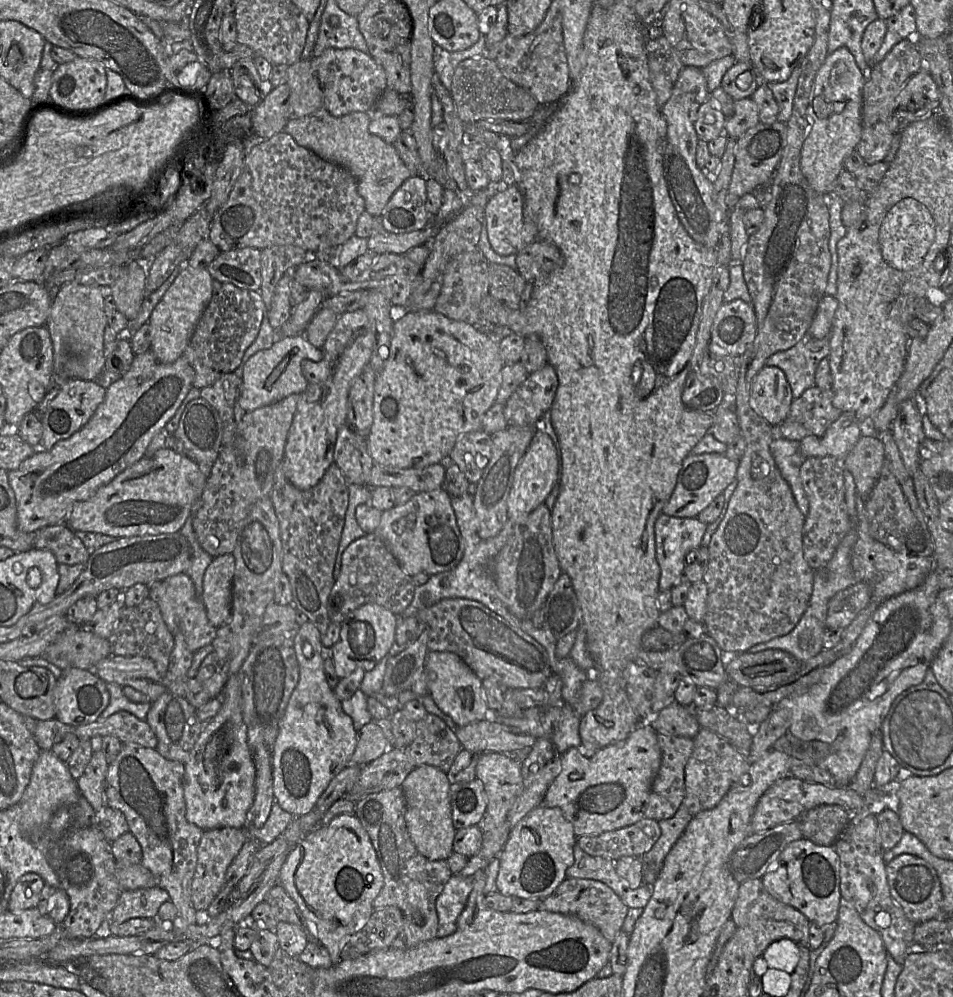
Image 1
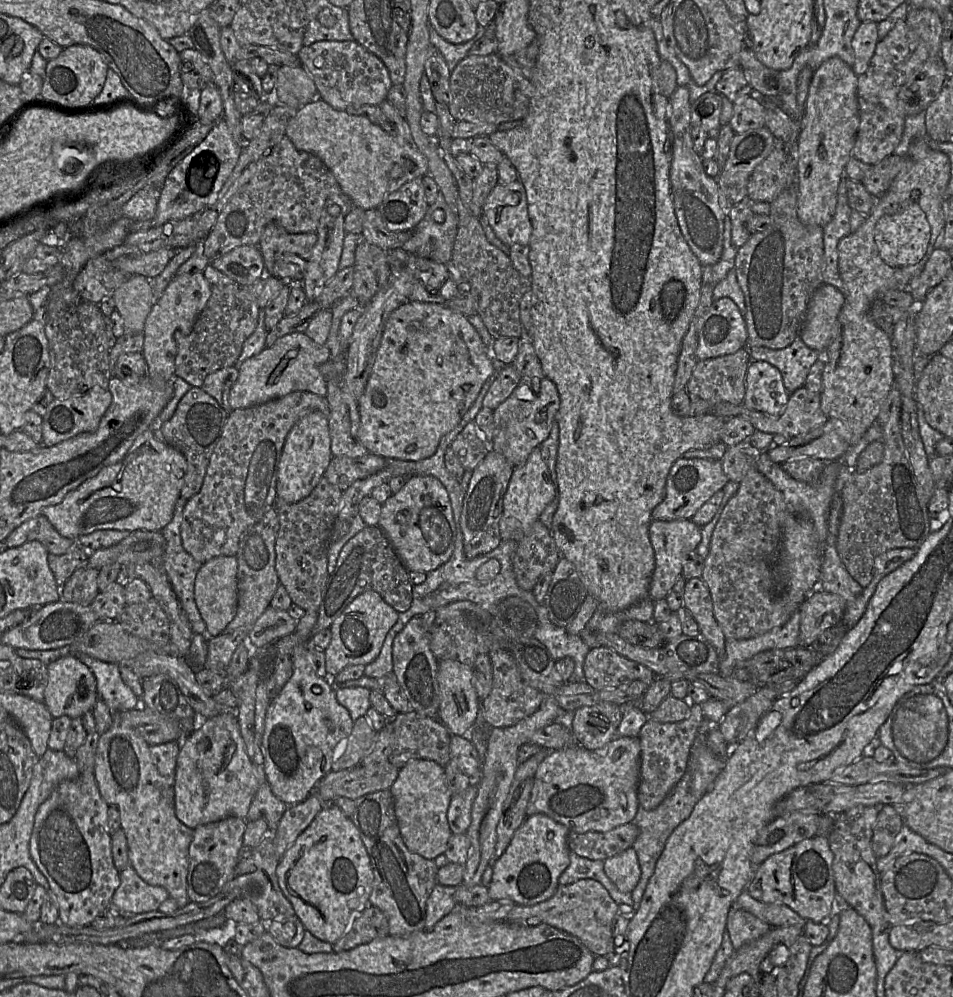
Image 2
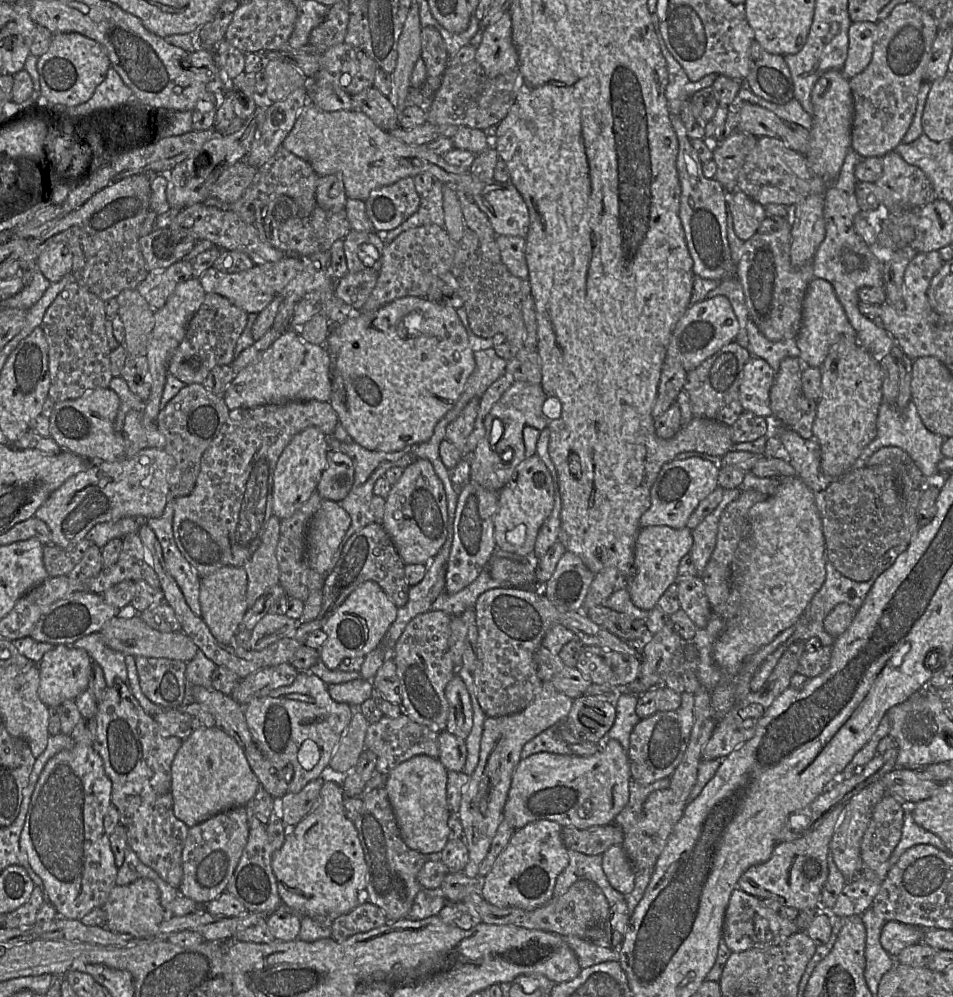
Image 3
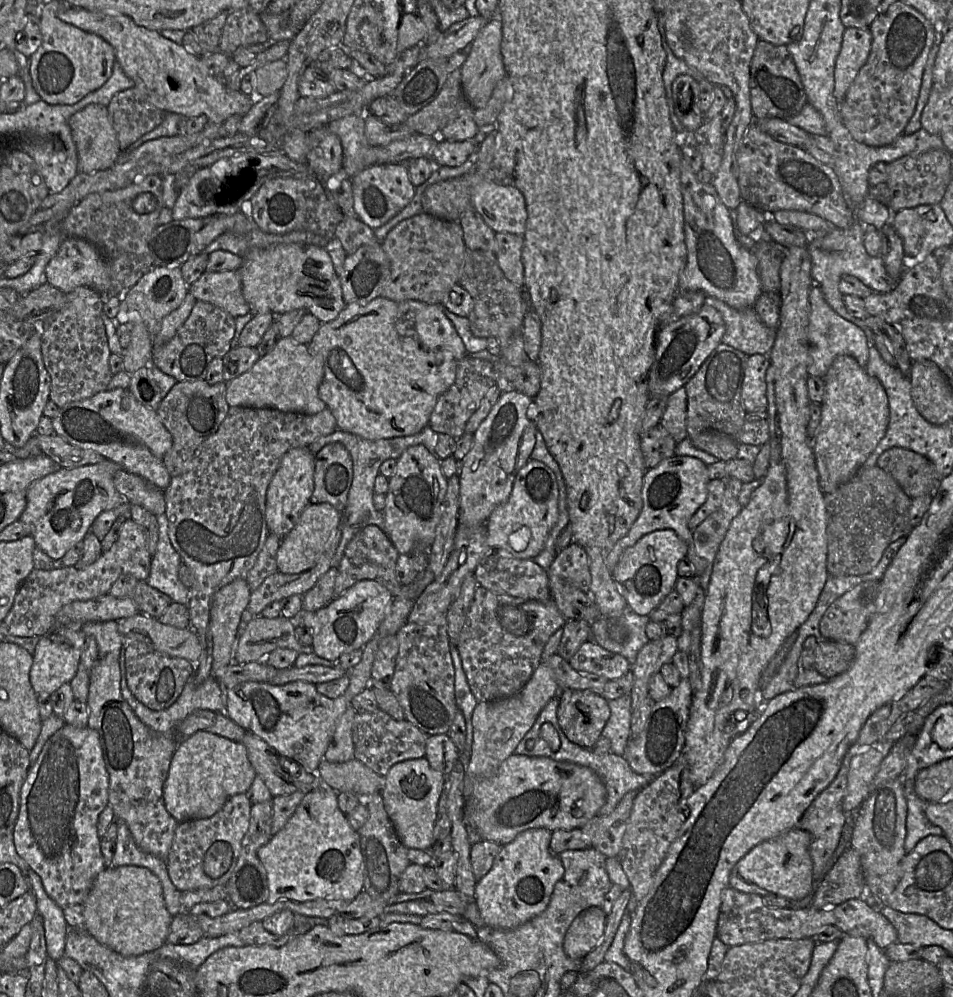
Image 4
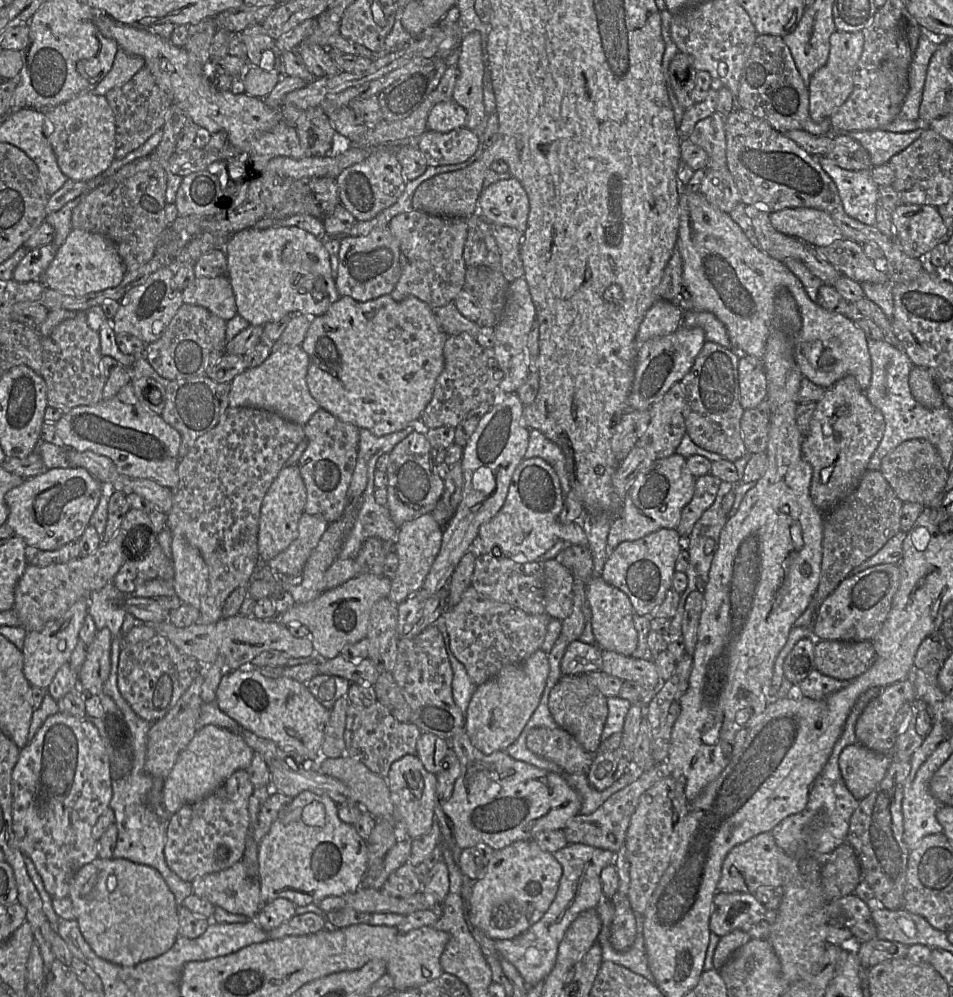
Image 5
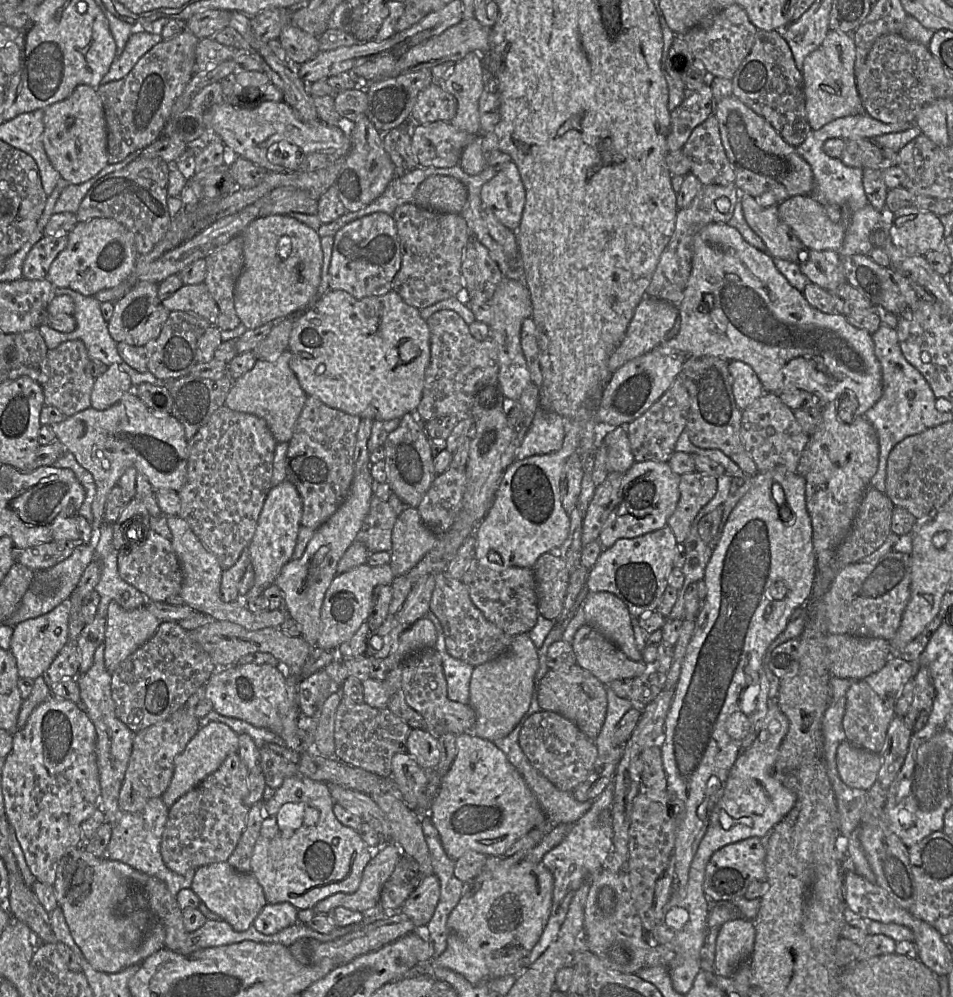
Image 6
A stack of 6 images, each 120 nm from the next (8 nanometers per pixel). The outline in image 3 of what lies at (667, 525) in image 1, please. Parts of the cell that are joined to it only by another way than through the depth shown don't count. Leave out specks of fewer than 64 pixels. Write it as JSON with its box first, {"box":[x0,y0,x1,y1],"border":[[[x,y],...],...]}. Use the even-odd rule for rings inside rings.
{"box":[621,526,693,610],"border":[[[648,526],[639,531],[634,550],[634,574],[621,585],[627,588],[633,604],[653,610],[659,598],[678,580],[678,566],[682,557],[690,554],[693,545],[692,530],[687,526],[675,529],[669,526]]]}

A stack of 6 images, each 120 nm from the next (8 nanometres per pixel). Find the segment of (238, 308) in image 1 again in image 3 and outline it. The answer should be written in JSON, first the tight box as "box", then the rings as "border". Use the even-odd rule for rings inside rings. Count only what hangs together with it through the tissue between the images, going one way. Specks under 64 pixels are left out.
{"box":[168,294,248,384],"border":[[[206,294],[199,310],[189,322],[185,337],[174,351],[168,373],[184,384],[202,384],[210,371],[218,365],[231,365],[234,350],[248,320],[248,313],[233,305],[227,298]]]}

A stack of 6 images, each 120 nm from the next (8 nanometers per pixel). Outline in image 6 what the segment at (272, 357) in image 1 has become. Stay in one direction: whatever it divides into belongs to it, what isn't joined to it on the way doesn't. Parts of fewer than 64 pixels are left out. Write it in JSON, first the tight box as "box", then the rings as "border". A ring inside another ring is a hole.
{"box":[224,349,307,443],"border":[[[287,349],[273,359],[257,360],[251,370],[233,380],[224,405],[233,411],[264,419],[278,443],[288,443],[291,440],[295,424],[307,399],[307,394],[290,368],[291,357],[292,354]]]}

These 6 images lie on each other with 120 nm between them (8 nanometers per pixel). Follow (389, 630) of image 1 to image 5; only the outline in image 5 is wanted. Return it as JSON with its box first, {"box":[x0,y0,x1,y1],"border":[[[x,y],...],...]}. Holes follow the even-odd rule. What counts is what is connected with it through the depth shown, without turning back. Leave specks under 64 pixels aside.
{"box":[260,574,392,659],"border":[[[358,574],[357,576],[349,579],[347,582],[345,582],[342,585],[332,588],[330,590],[324,591],[319,597],[317,597],[316,599],[314,599],[310,602],[303,603],[303,604],[294,604],[286,612],[275,615],[275,617],[273,617],[274,619],[260,619],[260,620],[279,621],[285,625],[288,625],[291,622],[300,622],[301,624],[305,625],[310,630],[310,637],[311,637],[316,654],[319,654],[319,656],[322,656],[325,659],[333,659],[336,656],[340,655],[340,653],[345,645],[356,643],[356,642],[360,641],[362,638],[367,636],[371,609],[378,600],[389,596],[391,582],[392,582],[392,580],[387,576],[377,576],[374,574]]]}

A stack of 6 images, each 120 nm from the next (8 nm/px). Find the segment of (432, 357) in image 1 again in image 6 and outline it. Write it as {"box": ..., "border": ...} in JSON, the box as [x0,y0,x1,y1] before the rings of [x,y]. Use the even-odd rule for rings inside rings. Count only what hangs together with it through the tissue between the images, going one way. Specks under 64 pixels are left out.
{"box":[288,290,431,421],"border":[[[329,290],[309,309],[305,309],[300,317],[294,320],[288,350],[292,354],[289,363],[290,368],[295,373],[301,388],[308,396],[316,397],[331,408],[359,418],[369,418],[373,421],[400,419],[405,414],[416,411],[421,401],[425,372],[431,358],[430,331],[427,321],[421,317],[419,309],[407,304],[393,290],[381,296],[368,296],[362,299],[356,299],[344,290]]]}

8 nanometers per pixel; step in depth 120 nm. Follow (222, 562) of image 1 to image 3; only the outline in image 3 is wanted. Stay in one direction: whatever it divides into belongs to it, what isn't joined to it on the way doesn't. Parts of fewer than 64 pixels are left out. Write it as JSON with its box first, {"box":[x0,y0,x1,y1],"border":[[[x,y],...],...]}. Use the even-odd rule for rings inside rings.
{"box":[200,566,248,645],"border":[[[226,566],[200,580],[201,618],[213,637],[224,645],[234,645],[234,636],[248,610],[247,575],[243,567]]]}

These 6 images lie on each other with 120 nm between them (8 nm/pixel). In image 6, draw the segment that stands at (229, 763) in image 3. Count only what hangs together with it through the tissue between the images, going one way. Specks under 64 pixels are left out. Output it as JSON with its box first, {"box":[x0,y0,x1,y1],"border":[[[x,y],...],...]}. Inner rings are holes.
{"box":[161,722,238,808],"border":[[[209,722],[202,726],[196,735],[189,741],[183,752],[175,759],[172,780],[167,790],[161,796],[165,805],[171,808],[180,797],[195,788],[208,775],[215,772],[229,754],[238,752],[238,748],[238,734],[226,724]]]}

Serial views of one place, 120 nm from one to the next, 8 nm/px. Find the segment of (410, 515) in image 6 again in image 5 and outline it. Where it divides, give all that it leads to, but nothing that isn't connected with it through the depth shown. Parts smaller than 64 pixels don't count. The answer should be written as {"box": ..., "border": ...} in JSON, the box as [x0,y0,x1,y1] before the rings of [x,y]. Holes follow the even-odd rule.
{"box":[388,514,443,605],"border":[[[430,514],[405,522],[398,529],[394,552],[398,556],[399,566],[395,577],[392,579],[388,596],[391,601],[399,605],[422,588],[424,580],[440,551],[442,539],[443,527]]]}

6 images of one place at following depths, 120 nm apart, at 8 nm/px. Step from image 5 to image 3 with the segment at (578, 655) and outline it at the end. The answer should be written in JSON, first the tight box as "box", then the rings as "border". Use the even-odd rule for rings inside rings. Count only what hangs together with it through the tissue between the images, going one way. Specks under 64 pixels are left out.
{"box":[576,646,640,688],"border":[[[583,646],[576,668],[592,684],[627,688],[638,680],[640,658],[598,646]]]}

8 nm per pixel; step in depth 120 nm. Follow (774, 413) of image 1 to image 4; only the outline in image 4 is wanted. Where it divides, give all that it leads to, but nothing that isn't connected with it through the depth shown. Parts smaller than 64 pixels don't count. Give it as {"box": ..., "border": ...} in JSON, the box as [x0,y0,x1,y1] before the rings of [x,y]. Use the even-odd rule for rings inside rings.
{"box":[742,354,770,412],"border":[[[753,354],[748,357],[742,383],[742,405],[746,412],[767,411],[766,372],[770,360],[765,354]]]}

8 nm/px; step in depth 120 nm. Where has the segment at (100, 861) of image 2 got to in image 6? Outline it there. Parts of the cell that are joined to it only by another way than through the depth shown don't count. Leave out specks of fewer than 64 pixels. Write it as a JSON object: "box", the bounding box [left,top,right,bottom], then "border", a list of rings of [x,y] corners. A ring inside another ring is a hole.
{"box":[2,696,101,885],"border":[[[50,696],[31,713],[22,729],[13,734],[12,749],[2,770],[2,793],[9,824],[36,881],[53,885],[60,859],[69,848],[82,847],[81,824],[99,807],[101,786],[96,761],[96,730],[75,703]]]}

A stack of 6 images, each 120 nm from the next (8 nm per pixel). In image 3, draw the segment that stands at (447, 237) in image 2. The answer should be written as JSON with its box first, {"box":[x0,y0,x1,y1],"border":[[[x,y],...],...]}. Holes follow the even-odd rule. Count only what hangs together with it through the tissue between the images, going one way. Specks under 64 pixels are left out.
{"box":[377,180,445,243],"border":[[[435,180],[429,193],[426,196],[421,196],[420,206],[417,212],[397,228],[388,232],[377,232],[381,235],[384,242],[390,243],[402,232],[420,226],[436,224],[445,228],[443,187],[444,183]]]}

